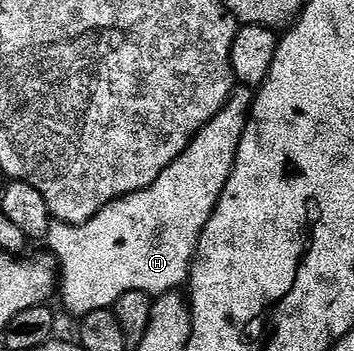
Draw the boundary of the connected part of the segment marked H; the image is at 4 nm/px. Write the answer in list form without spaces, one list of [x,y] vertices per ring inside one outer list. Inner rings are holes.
[[[236,87],[225,107],[221,107],[221,111],[217,111],[217,115],[191,140],[187,150],[169,167],[165,167],[165,171],[161,171],[157,179],[153,179],[148,189],[111,201],[101,211],[97,211],[93,219],[80,225],[52,220],[45,244],[51,248],[50,256],[57,262],[63,305],[75,319],[82,319],[93,311],[111,309],[117,299],[125,295],[125,291],[145,291],[158,295],[178,290],[188,284],[191,263],[197,256],[205,223],[209,223],[221,199],[221,191],[225,191],[225,183],[229,183],[237,147],[241,147],[241,135],[245,135],[254,101],[255,93],[250,88]]]

